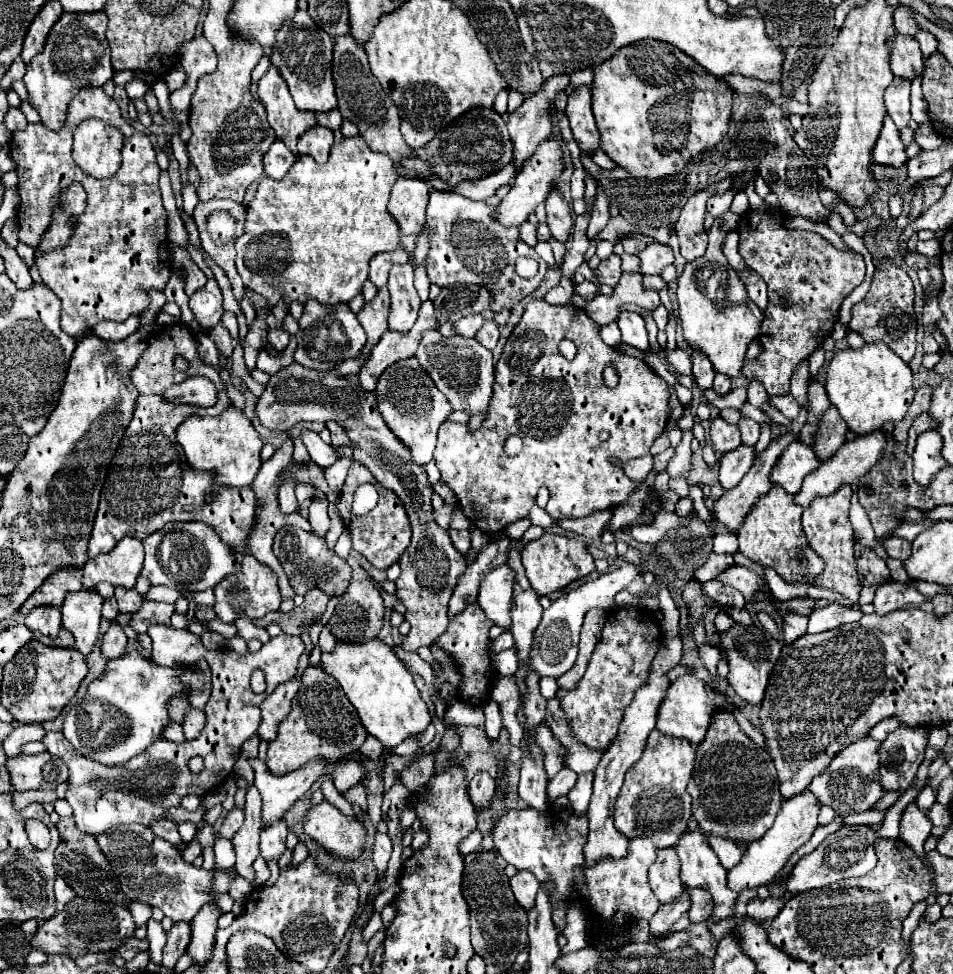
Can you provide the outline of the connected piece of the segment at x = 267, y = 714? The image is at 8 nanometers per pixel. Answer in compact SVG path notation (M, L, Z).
M294 676L288 682L282 682L268 698L260 704L262 710L262 724L258 728L258 736L264 740L274 740L278 734L278 726L286 720L290 710L290 700L300 688L300 676Z

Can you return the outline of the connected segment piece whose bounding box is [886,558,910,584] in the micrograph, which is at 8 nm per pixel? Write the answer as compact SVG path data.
M888 558L888 560L886 560L886 564L888 564L888 568L890 568L892 580L902 582L902 584L908 584L908 582L910 582L910 580L908 580L908 576L906 576L906 570L904 570L904 566L902 566L902 562L900 562L900 560L892 560L892 558Z

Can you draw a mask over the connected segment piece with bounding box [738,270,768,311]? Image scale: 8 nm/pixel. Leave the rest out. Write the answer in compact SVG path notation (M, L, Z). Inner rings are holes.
M752 270L738 272L738 275L746 286L750 300L764 311L768 305L767 285L764 280Z

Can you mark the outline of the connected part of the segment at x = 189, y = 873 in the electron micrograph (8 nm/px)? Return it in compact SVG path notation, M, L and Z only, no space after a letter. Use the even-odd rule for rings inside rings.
M124 824L96 838L104 856L108 858L114 874L122 882L122 890L130 900L146 902L150 906L160 908L170 920L180 922L192 918L200 912L204 904L214 902L220 914L232 910L234 898L230 894L214 894L212 896L212 870L196 868L188 864L182 854L164 838L158 838L148 826L142 824Z

